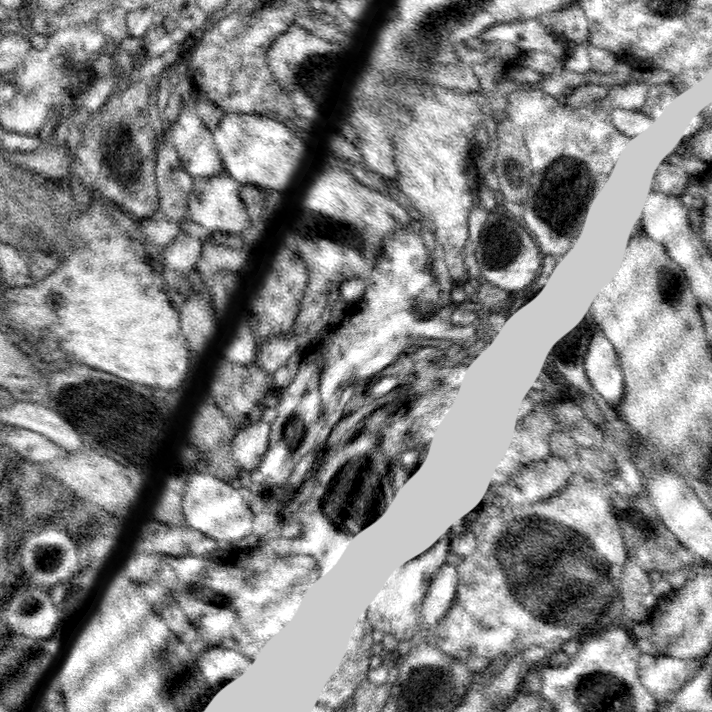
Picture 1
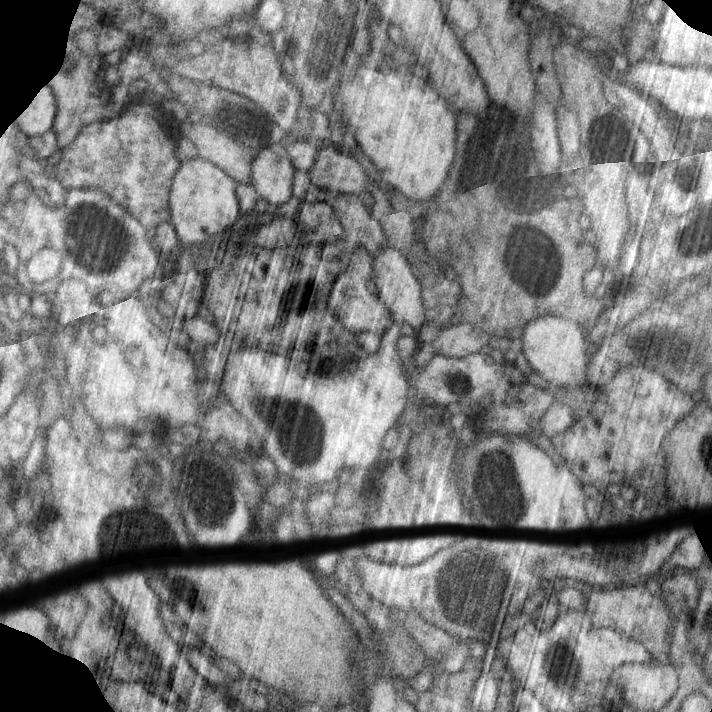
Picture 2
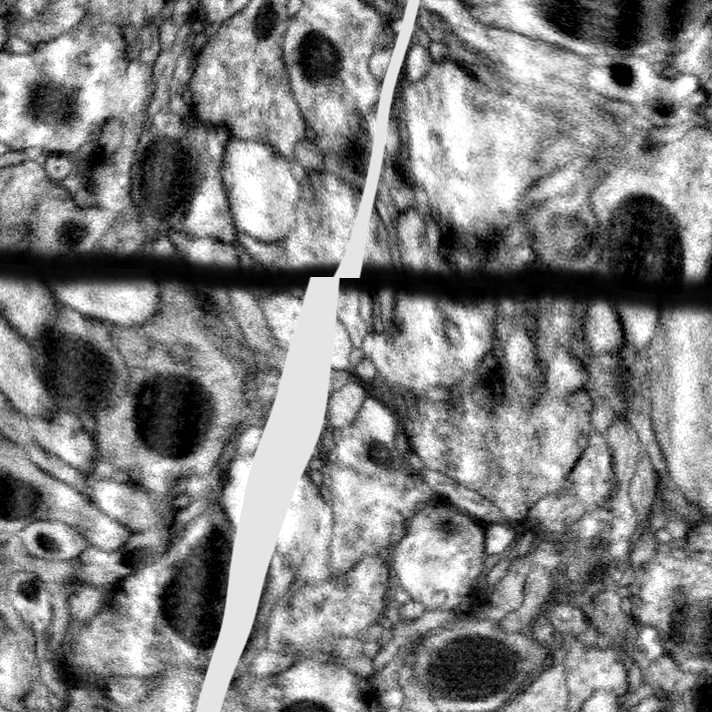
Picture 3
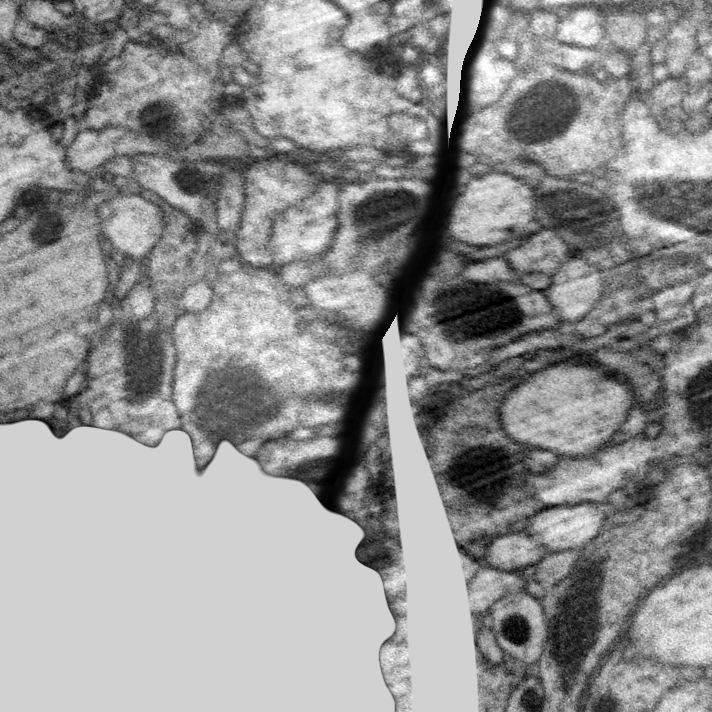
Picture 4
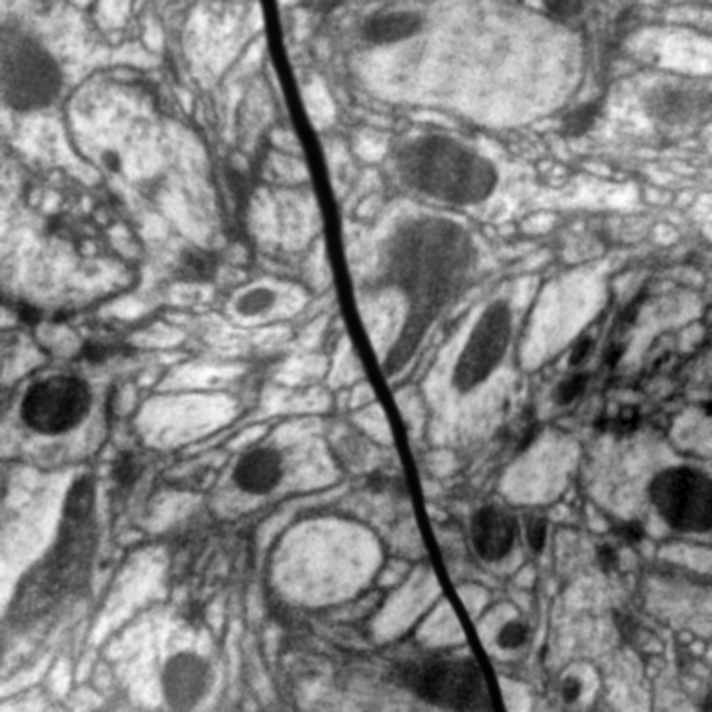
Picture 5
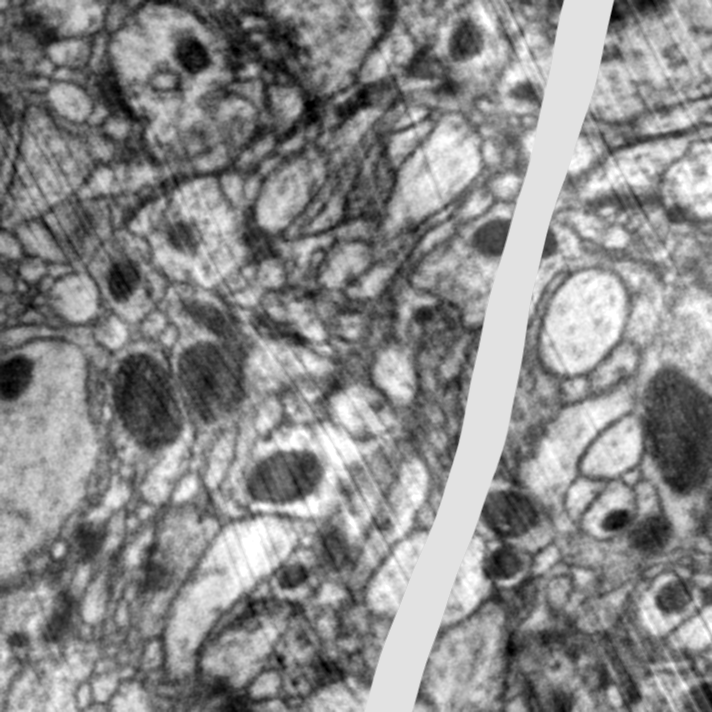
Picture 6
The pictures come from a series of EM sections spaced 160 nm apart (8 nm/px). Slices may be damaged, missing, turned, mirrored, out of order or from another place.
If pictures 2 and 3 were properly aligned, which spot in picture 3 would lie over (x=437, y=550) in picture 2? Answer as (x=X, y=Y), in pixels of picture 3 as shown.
(x=568, y=515)

